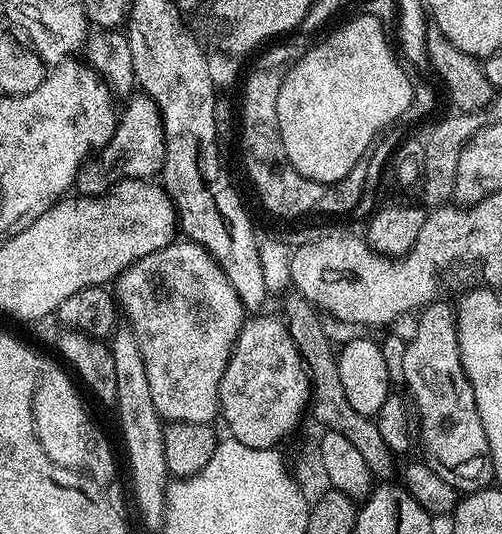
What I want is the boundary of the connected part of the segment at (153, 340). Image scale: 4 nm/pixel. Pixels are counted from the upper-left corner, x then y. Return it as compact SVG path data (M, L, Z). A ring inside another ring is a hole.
M177 239L162 251L146 255L128 266L114 282L114 297L123 316L124 313L128 316L127 324L138 339L150 395L154 395L154 407L161 418L165 422L185 421L203 425L215 422L220 408L222 375L246 320L246 310L238 299L238 291L234 291L230 279L226 279L216 260L198 243Z

